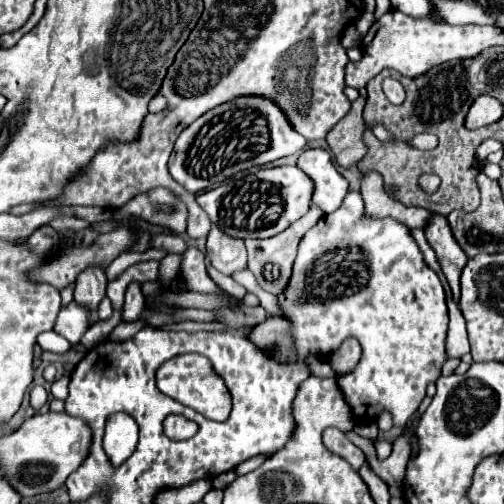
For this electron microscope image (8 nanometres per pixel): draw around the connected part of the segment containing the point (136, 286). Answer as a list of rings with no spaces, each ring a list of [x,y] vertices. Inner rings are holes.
[[[130,283],[126,289],[126,301],[124,301],[124,321],[136,321],[144,309],[144,295],[140,289],[140,283]]]

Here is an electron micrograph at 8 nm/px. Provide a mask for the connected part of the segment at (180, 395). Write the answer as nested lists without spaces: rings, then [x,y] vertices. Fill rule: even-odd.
[[[178,355],[178,357],[166,361],[156,373],[156,383],[162,393],[180,401],[186,407],[192,407],[194,411],[206,415],[208,419],[223,422],[230,415],[232,408],[230,391],[226,389],[220,375],[216,375],[216,371],[208,363],[208,359],[204,359],[202,355]]]

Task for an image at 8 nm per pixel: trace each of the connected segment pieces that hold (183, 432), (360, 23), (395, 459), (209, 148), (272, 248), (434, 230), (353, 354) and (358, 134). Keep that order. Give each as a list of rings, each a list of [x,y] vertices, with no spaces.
[[[168,415],[164,419],[164,433],[170,439],[188,439],[196,433],[196,423],[184,415]]]
[[[363,11],[361,15],[356,19],[355,26],[361,34],[361,40],[366,36],[374,21],[374,14],[366,11]]]
[[[353,430],[346,433],[346,436],[354,445],[362,449],[366,461],[369,463],[372,471],[384,479],[388,485],[402,485],[406,477],[406,465],[410,461],[410,433],[404,433],[394,441],[394,449],[386,461],[377,460],[374,453],[373,442],[363,438]]]
[[[244,95],[222,103],[184,127],[174,143],[168,171],[186,191],[200,193],[244,169],[300,153],[306,139],[292,127],[288,115],[268,97]]]
[[[312,205],[304,217],[300,217],[298,221],[294,221],[288,229],[284,229],[276,237],[270,237],[270,239],[246,239],[248,267],[256,275],[256,279],[258,279],[258,283],[260,283],[262,289],[266,289],[266,291],[270,291],[274,295],[278,295],[284,289],[284,283],[288,283],[288,275],[290,275],[292,263],[296,259],[296,247],[298,247],[304,231],[308,231],[322,215],[324,213],[320,211],[320,207]]]
[[[434,215],[428,221],[428,227],[424,231],[426,231],[426,239],[432,243],[432,249],[436,251],[436,255],[440,259],[442,271],[452,287],[452,295],[458,301],[458,297],[460,297],[460,271],[462,271],[464,263],[468,261],[468,257],[464,255],[464,251],[460,249],[460,245],[452,237],[452,231],[450,231],[444,215]]]
[[[348,337],[340,345],[340,351],[336,355],[332,355],[332,361],[328,361],[328,363],[332,365],[332,369],[350,371],[350,367],[356,365],[358,359],[360,359],[360,343],[354,337]]]
[[[358,97],[352,103],[350,113],[340,119],[326,135],[326,141],[336,157],[336,161],[342,167],[350,167],[352,163],[358,163],[366,155],[366,147],[362,143],[362,133],[364,133],[364,119],[362,119],[362,109],[364,109],[366,99]]]

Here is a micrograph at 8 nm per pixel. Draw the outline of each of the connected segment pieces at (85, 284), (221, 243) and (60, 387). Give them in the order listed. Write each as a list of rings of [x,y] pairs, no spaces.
[[[92,265],[86,267],[78,277],[76,277],[76,289],[74,289],[74,301],[84,303],[86,307],[92,307],[96,311],[98,303],[102,301],[106,293],[106,273],[102,267]]]
[[[212,225],[208,233],[206,255],[210,257],[212,267],[216,267],[224,275],[232,275],[236,271],[246,269],[244,241],[224,235],[216,225]]]
[[[62,376],[56,380],[51,386],[51,393],[54,398],[65,400],[68,396],[68,384],[70,379],[66,376]]]

